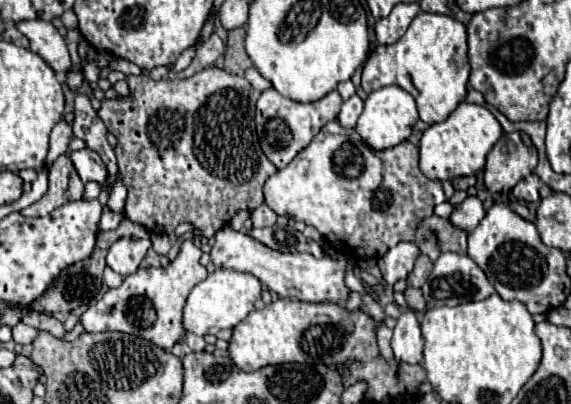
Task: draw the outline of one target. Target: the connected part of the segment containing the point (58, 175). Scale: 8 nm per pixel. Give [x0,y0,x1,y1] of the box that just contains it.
[21,155,83,217]

